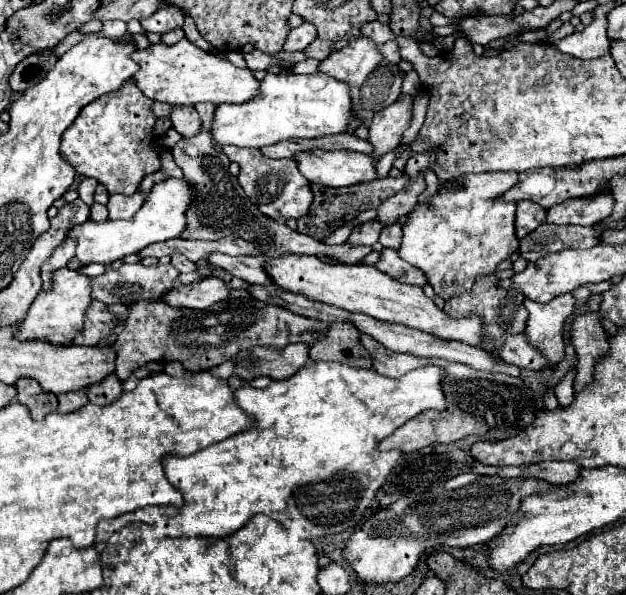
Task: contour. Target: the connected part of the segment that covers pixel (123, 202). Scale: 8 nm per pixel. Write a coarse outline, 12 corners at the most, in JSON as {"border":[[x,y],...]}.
{"border":[[150,190],[132,196],[112,194],[108,200],[110,220],[132,218],[146,202]]}

